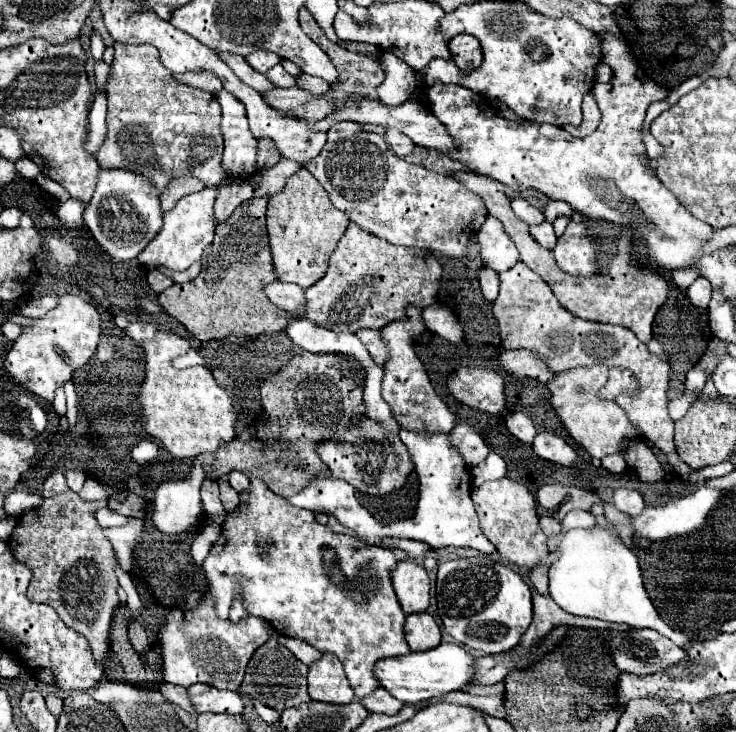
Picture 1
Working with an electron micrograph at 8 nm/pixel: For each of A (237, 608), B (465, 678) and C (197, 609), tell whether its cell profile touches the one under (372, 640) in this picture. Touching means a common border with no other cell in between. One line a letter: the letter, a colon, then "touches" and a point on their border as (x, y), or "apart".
A: touches (243, 604)
B: touches (386, 658)
C: touches (214, 607)

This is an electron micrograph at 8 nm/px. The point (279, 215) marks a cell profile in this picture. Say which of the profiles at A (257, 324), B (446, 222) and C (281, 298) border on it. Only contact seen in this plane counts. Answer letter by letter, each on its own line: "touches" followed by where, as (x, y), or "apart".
A: touches (268, 239)
B: touches (328, 194)
C: touches (291, 282)

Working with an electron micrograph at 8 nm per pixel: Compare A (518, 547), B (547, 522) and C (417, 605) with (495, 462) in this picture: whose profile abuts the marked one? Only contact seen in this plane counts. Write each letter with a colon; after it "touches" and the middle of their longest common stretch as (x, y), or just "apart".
A: touches (490, 480)
B: apart
C: apart

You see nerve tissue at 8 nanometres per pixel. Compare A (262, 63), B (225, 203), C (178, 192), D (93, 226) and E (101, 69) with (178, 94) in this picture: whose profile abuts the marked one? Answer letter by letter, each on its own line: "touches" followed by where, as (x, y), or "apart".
A: apart
B: touches (222, 182)
C: touches (184, 177)
D: touches (136, 173)
E: touches (108, 78)

